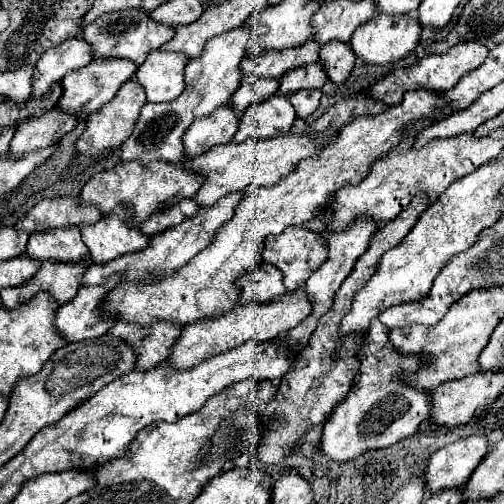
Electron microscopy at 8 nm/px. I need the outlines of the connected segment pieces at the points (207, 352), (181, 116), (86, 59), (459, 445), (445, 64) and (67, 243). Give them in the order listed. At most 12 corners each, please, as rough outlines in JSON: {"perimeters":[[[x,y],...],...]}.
{"perimeters":[[[304,289],[186,325],[176,369],[246,343],[272,341],[310,313]],[[250,21],[212,37],[186,89],[146,103],[122,161],[178,163],[182,135],[228,103],[252,45]],[[72,37],[36,63],[32,97],[88,65],[92,47]],[[470,435],[436,451],[424,473],[428,489],[464,485],[490,447]],[[462,41],[396,69],[370,95],[388,105],[408,89],[452,89],[488,57],[480,41]],[[76,225],[32,233],[32,259],[82,261],[88,255]]]}

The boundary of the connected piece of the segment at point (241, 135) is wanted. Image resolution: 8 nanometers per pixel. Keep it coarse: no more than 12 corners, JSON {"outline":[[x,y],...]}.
{"outline":[[272,95],[242,115],[234,141],[280,137],[296,111]]}

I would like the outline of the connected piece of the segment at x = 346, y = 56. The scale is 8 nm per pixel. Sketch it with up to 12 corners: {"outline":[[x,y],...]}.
{"outline":[[342,41],[320,49],[320,63],[334,83],[348,79],[356,55]]}

